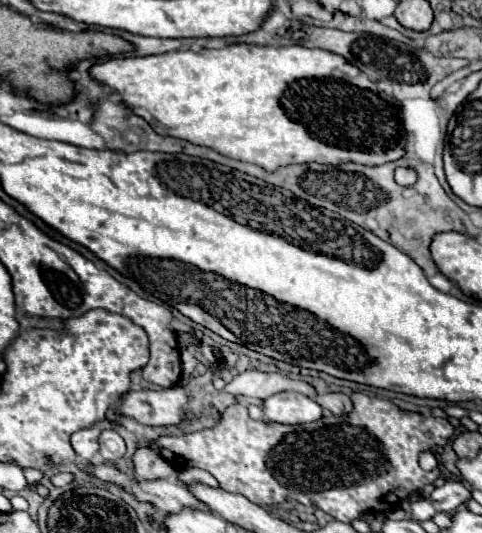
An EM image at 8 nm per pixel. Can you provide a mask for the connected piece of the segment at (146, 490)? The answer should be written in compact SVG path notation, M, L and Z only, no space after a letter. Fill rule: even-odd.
M108 463L92 467L90 473L94 473L102 481L122 485L138 501L150 501L166 513L180 513L184 507L198 509L198 511L210 511L208 505L204 505L200 499L196 499L194 493L188 487L180 485L176 477L156 479L156 481L134 481L132 477L128 477L122 471L110 467Z

